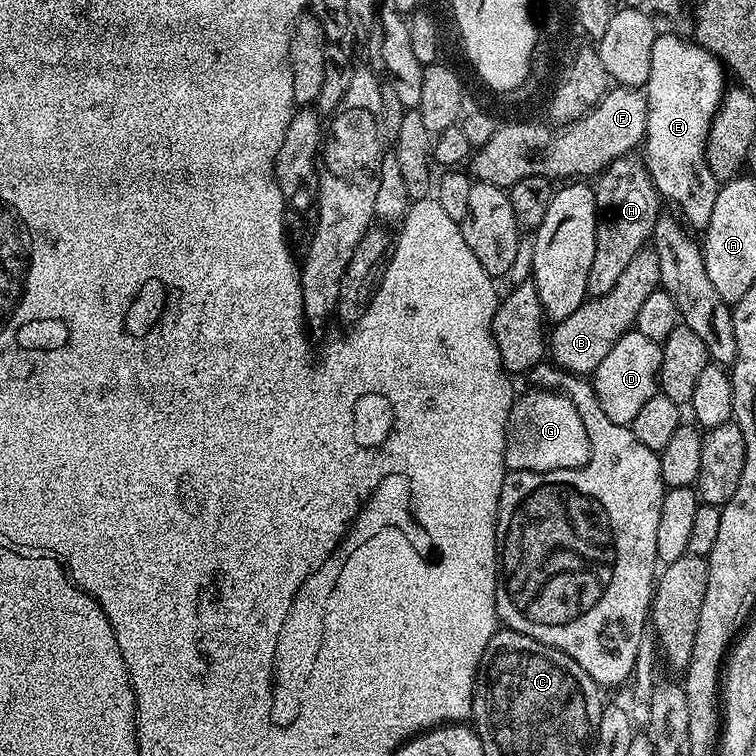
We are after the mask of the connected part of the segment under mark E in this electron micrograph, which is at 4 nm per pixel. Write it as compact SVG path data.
M664 31L657 35L654 50L650 50L650 78L646 85L648 118L642 145L643 161L656 187L656 195L661 201L675 202L682 212L681 219L692 230L707 228L710 214L714 214L714 198L718 198L720 189L714 174L710 174L704 151L712 119L723 99L724 76L724 65L695 39L683 40Z

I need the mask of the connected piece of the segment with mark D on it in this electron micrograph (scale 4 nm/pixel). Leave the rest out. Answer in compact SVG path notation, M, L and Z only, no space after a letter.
M638 331L627 332L610 346L610 354L598 362L598 370L592 373L590 383L610 422L631 426L642 406L654 398L660 387L660 367L662 366L662 344L659 340L646 338Z

